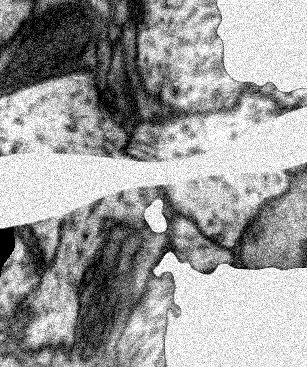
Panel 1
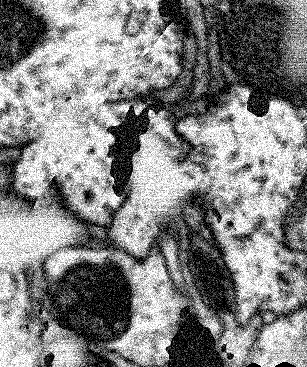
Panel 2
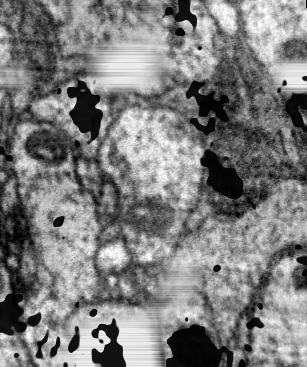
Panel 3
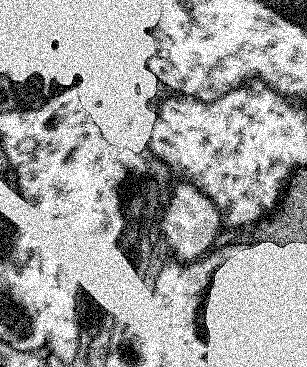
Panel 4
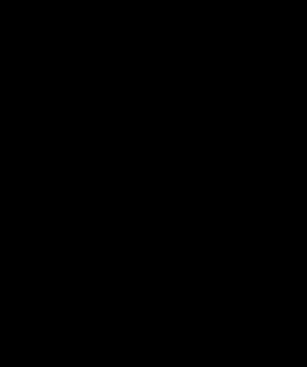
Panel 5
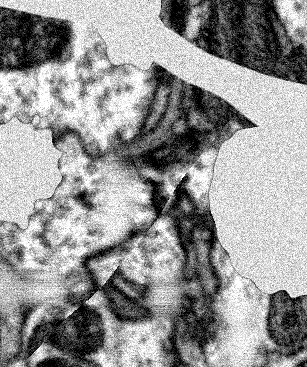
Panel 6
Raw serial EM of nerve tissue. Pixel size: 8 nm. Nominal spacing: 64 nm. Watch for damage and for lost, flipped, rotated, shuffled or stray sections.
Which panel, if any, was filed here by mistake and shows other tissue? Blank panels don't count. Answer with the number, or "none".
3

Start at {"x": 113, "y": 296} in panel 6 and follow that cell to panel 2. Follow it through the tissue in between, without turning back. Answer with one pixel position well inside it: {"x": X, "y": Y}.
{"x": 92, "y": 152}

